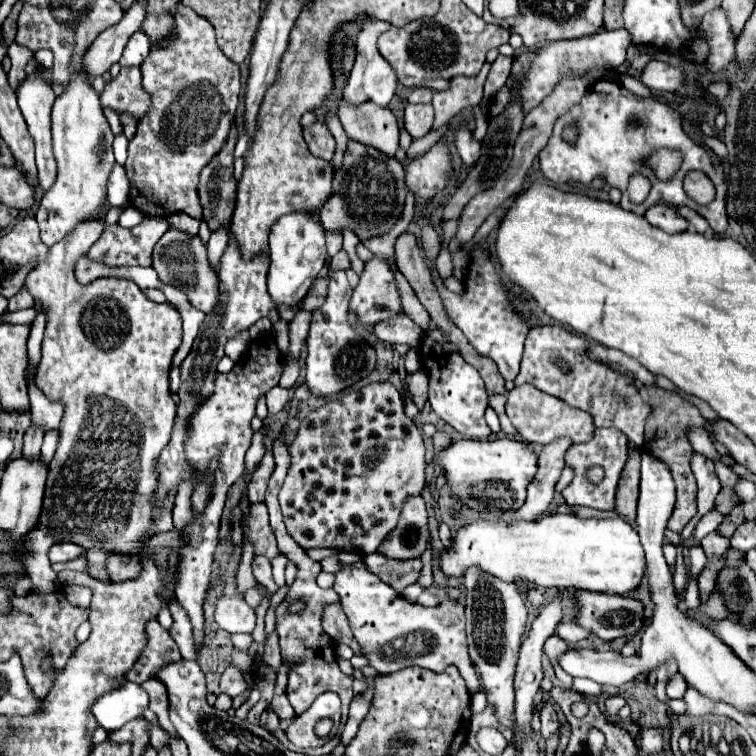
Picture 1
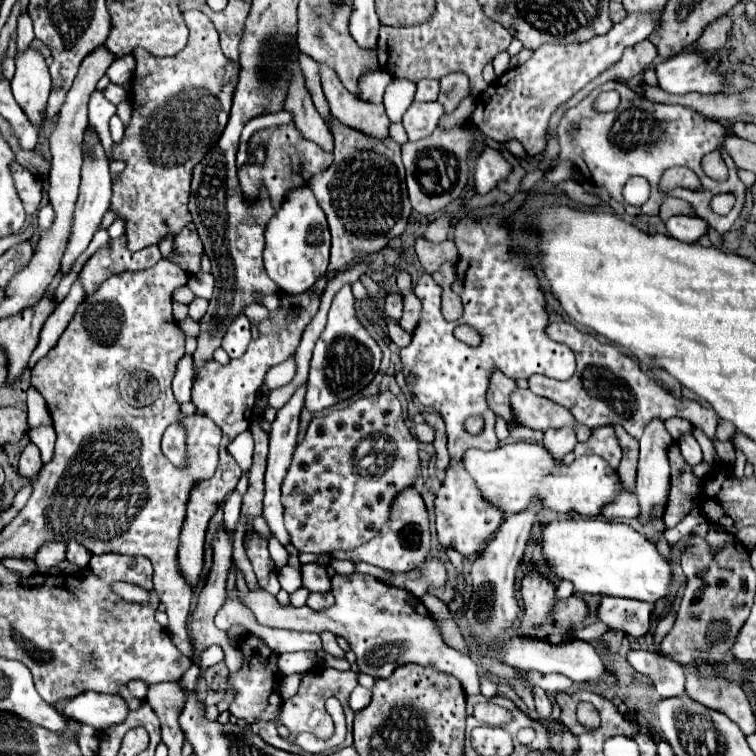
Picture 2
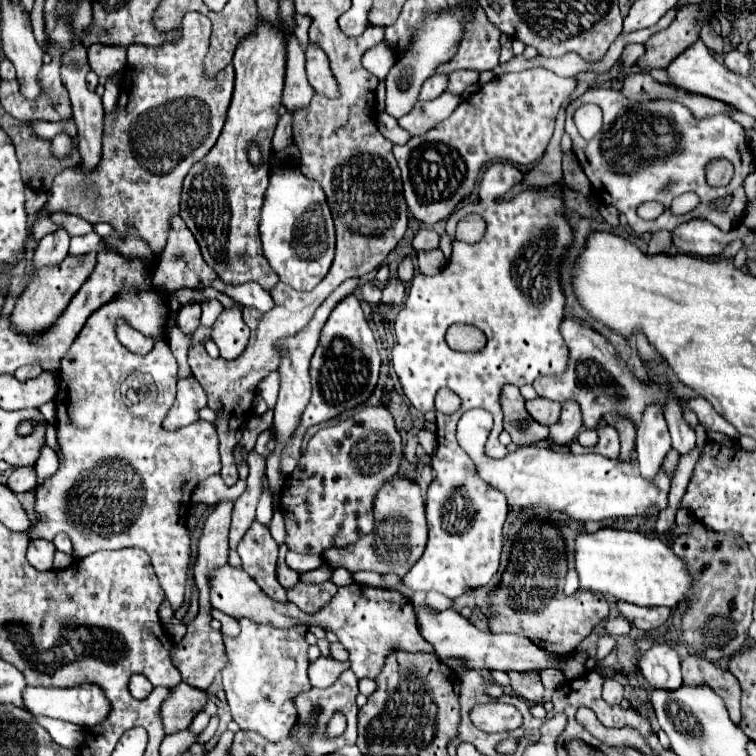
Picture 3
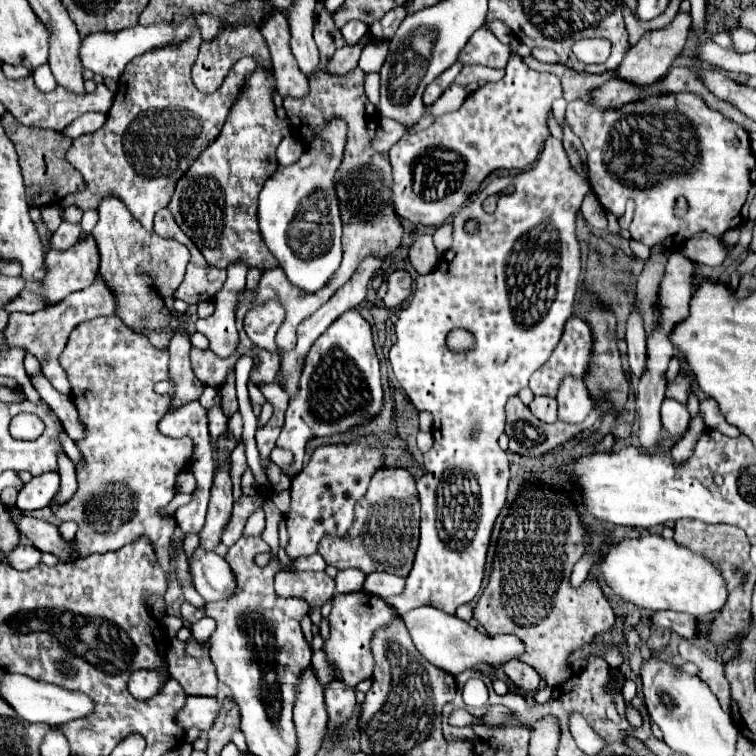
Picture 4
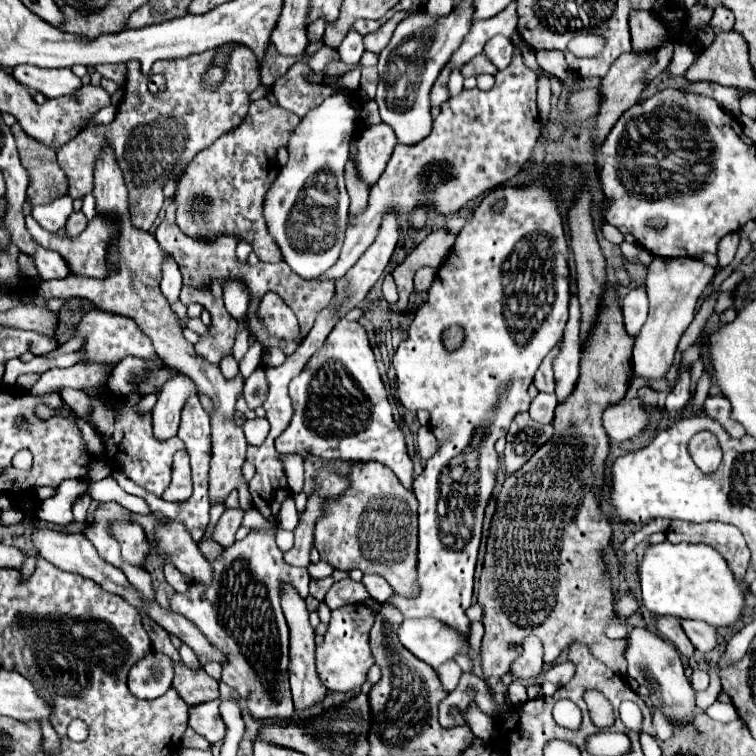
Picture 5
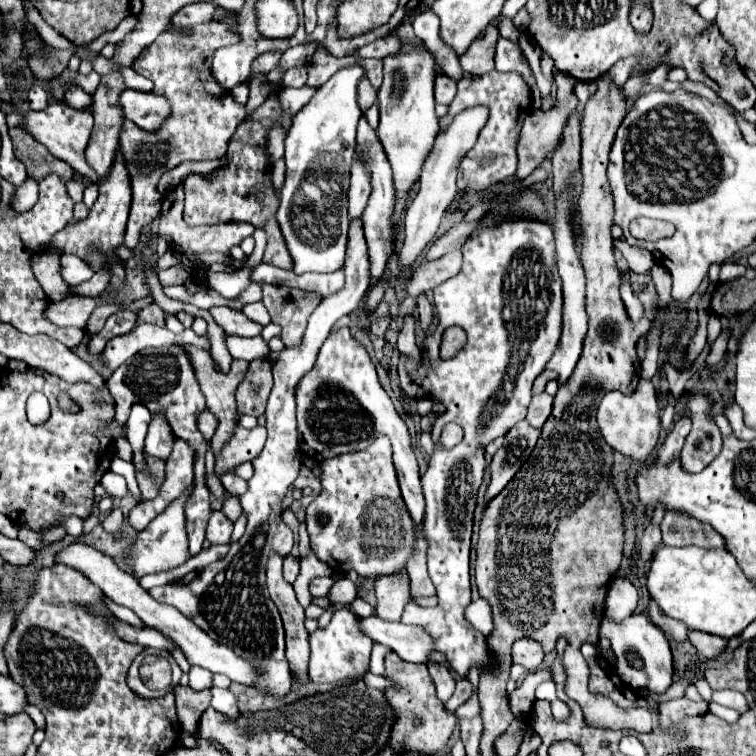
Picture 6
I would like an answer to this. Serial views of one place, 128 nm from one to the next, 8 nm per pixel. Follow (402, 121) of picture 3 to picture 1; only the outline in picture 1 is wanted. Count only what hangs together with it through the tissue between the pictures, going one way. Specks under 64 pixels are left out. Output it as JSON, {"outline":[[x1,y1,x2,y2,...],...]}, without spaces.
{"outline":[[406,104,404,108,404,128,412,138,422,138,432,130,434,108,432,104]]}

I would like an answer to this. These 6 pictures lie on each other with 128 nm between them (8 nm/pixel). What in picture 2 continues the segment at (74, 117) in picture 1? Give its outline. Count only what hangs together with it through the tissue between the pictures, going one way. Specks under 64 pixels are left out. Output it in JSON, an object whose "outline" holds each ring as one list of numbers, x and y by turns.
{"outline":[[46,204,38,210,38,228,46,230,46,228,52,226,52,222,54,222,54,210,52,210,50,204]]}

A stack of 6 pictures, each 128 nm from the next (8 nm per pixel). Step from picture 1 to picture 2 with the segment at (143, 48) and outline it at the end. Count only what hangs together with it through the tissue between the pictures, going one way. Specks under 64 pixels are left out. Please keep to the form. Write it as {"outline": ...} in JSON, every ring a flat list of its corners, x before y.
{"outline":[[126,54,124,58,118,58,112,62,112,66,106,70,106,76,110,78,112,84,124,86,132,78,132,72,134,72,134,60,132,60,132,54]]}

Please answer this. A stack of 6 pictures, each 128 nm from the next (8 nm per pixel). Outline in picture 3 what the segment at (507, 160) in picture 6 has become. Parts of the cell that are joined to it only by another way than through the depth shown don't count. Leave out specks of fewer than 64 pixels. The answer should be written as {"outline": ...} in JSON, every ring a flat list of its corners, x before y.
{"outline":[[532,68,518,74,502,74,498,78,492,78,484,88,480,88,476,94,464,100,450,114,450,118,436,124,426,134,412,136,402,146,394,144,392,152,402,170,404,198,410,214,426,224,436,224,440,220,446,220,446,216,454,212,456,204,460,204,464,198,472,194,480,168,486,162,510,160,512,164,534,164,536,160,540,160,552,138,556,114,562,102,568,98,568,94,574,90,574,86,576,86,576,78,560,78,544,68]]}

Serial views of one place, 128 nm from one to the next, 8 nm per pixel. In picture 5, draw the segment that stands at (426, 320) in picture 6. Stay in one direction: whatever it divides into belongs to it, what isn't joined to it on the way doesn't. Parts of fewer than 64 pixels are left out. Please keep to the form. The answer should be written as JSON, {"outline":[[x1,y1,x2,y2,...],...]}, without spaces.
{"outline":[[422,268,420,272,416,272,416,278,414,278,414,292,416,292,416,294,426,292,426,290,432,286,434,276,436,276,436,270,434,270,434,268]]}

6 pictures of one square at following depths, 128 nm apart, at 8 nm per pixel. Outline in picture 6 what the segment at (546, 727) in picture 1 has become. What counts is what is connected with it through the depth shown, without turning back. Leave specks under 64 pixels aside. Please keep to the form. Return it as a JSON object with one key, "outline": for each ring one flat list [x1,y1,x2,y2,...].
{"outline":[[522,638,512,646,510,656,516,664,522,664,526,670,536,670,544,658,544,650,536,640]]}

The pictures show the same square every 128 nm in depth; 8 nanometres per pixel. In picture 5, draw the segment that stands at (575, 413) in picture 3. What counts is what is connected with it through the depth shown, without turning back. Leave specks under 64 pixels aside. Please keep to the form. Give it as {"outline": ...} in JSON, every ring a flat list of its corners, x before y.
{"outline":[[576,292,570,298,570,318,564,328,562,338,564,348,560,348,560,356,556,356,554,376,556,376,556,396,564,400,572,394,578,380,578,362,580,362,580,304]]}

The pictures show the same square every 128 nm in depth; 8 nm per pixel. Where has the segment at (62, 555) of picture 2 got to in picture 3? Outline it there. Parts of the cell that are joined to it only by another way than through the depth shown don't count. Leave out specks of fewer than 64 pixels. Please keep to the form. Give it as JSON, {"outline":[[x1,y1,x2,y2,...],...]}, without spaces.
{"outline":[[32,540,28,550,26,550,26,560,36,568,36,570,50,570,52,568,52,558,54,558,54,544,48,540]]}

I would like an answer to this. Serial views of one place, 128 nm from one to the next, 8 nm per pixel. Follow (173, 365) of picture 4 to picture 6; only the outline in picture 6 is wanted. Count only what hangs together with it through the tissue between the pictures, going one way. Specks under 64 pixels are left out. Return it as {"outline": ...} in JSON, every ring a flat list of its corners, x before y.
{"outline":[[160,414,154,416,152,424,148,428,148,434,146,434,144,452,152,458,166,460,172,452,172,444,174,444,174,436,172,436,172,428,170,428,168,420]]}

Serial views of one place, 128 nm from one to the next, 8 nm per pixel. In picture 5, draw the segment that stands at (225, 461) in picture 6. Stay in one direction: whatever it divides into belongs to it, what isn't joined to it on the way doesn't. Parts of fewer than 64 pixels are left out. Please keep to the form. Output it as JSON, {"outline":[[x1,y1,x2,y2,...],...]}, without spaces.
{"outline":[[252,418,252,420,246,420,242,428,244,428,248,444,250,446,260,446,266,440,266,436,268,436,270,424,268,424,266,418]]}

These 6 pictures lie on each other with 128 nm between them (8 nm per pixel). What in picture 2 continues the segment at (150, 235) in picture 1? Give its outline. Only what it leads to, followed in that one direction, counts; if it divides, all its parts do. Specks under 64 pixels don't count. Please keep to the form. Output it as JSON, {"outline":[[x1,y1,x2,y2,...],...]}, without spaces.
{"outline":[[120,236,110,240,108,248,100,248,82,268,80,282,84,284,84,296,92,296,92,292,112,274,120,274,126,270,148,270,156,266,162,258,156,246,148,246,140,252,130,252,126,248,126,238]]}

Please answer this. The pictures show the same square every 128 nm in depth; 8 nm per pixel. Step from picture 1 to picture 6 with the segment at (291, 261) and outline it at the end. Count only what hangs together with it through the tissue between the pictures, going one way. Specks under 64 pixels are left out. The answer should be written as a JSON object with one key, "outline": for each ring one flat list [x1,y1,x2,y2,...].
{"outline":[[350,64,338,70,326,84,322,84,310,102,294,116,292,126,286,136,286,182,280,192,278,222,286,240,286,246,294,258,294,274,304,272,336,272,344,266,346,238,348,238,348,214,346,214,346,194,350,180,350,164,356,148,356,126,362,116,356,102,356,88,364,68,360,64]]}

